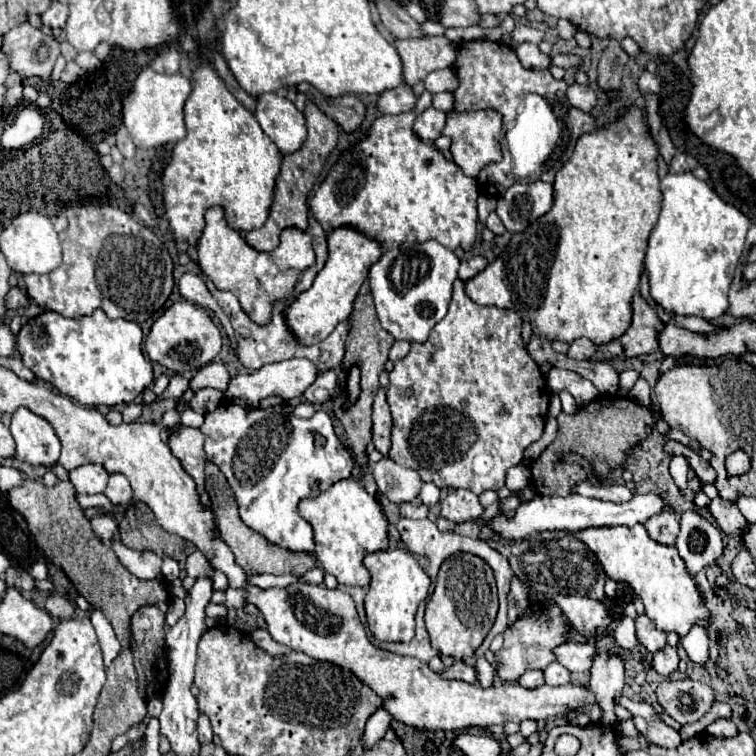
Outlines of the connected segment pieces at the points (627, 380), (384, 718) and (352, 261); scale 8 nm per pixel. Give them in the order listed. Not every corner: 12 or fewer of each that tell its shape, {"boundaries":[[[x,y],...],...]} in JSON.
{"boundaries":[[[637,370],[621,372],[619,382],[621,396],[627,396],[627,392],[637,382],[639,374]],[[383,708],[369,716],[365,748],[385,736],[391,714]],[[351,226],[329,258],[285,312],[303,344],[327,338],[383,246]]]}

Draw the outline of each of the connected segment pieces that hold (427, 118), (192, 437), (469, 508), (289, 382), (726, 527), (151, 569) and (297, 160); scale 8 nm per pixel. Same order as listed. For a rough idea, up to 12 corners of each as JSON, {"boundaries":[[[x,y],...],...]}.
{"boundaries":[[[437,108],[421,112],[413,130],[433,142],[441,136],[445,112]],[[179,424],[169,434],[169,448],[205,494],[203,432]],[[451,490],[441,500],[441,516],[451,522],[483,514],[471,490]],[[307,358],[267,364],[229,380],[225,398],[257,408],[299,398],[317,378]],[[715,498],[709,504],[719,528],[739,540],[747,520],[737,504]],[[117,538],[119,562],[137,578],[167,582],[155,552],[137,552]],[[307,102],[305,144],[283,156],[267,222],[245,234],[271,252],[307,230],[307,196],[337,146],[339,124]]]}

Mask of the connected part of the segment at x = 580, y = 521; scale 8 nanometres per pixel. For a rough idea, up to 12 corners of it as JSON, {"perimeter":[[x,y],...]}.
{"perimeter":[[535,496],[487,526],[509,542],[541,532],[635,526],[669,510],[659,496],[611,504]]}

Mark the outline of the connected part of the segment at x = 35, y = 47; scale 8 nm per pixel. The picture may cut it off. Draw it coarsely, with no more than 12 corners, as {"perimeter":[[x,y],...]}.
{"perimeter":[[29,22],[5,34],[11,70],[47,78],[61,48]]}

